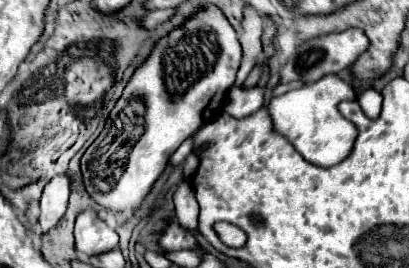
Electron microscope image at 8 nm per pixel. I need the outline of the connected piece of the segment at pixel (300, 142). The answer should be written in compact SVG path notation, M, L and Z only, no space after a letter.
M329 74L312 84L304 84L300 90L290 90L282 96L272 98L266 108L276 126L276 132L282 134L308 162L318 166L334 166L350 154L358 134L356 126L348 122L336 106L342 100L355 98L350 84L335 74Z

